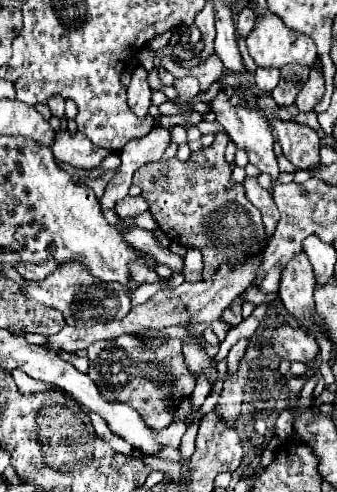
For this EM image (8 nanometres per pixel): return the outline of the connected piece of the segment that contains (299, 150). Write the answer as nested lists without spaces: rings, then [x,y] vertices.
[[[261,94],[255,96],[255,102],[259,106],[259,110],[263,110],[263,114],[267,116],[267,120],[271,122],[273,130],[277,132],[277,138],[281,142],[283,154],[285,158],[297,168],[297,170],[307,170],[307,172],[317,172],[321,168],[321,160],[319,160],[319,136],[315,136],[317,132],[311,130],[309,126],[297,124],[293,120],[283,122],[275,116],[275,112],[279,110],[279,106],[275,104],[275,100],[269,94]]]

